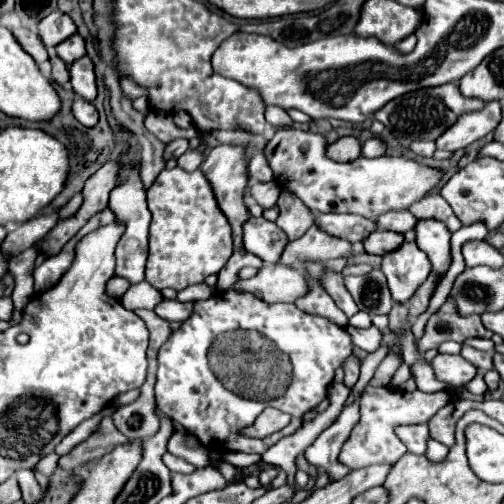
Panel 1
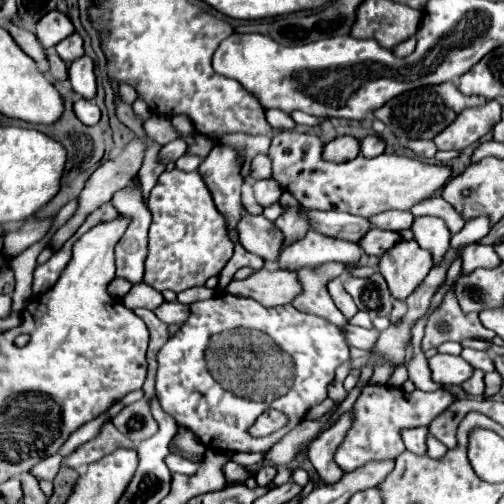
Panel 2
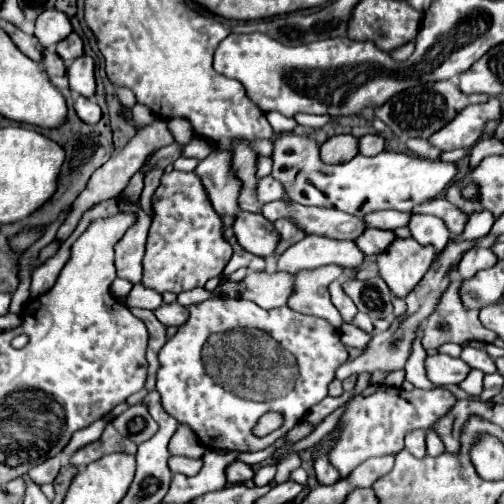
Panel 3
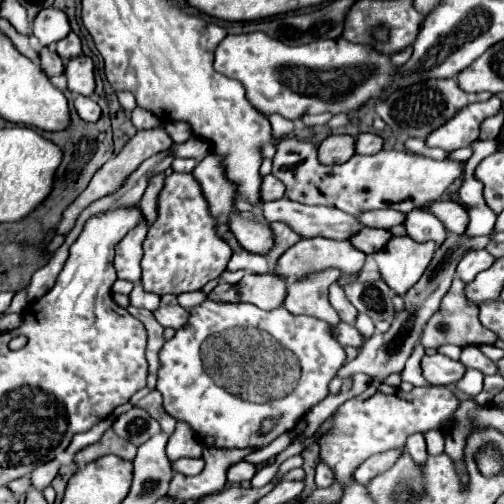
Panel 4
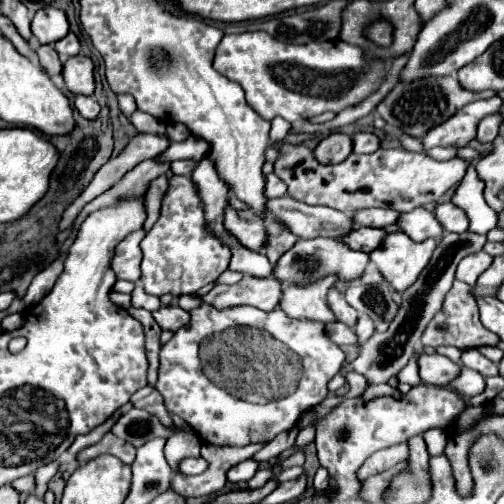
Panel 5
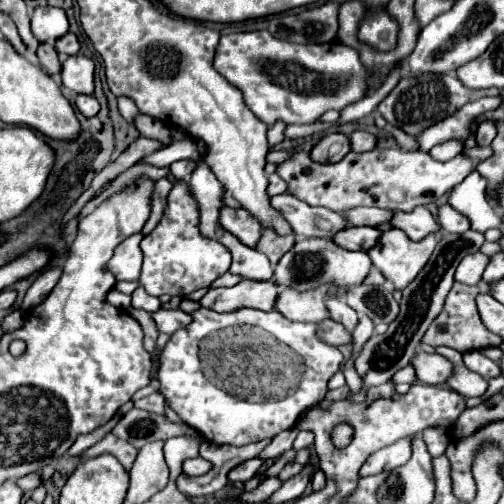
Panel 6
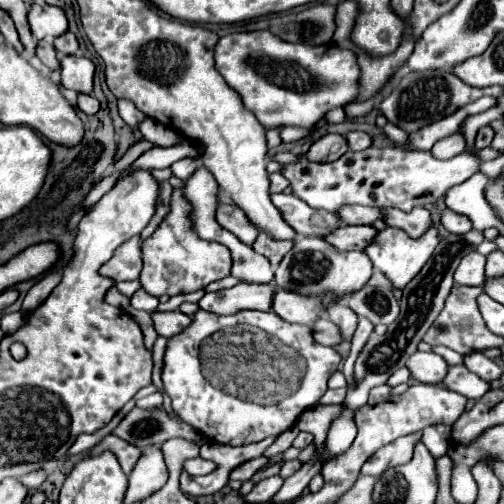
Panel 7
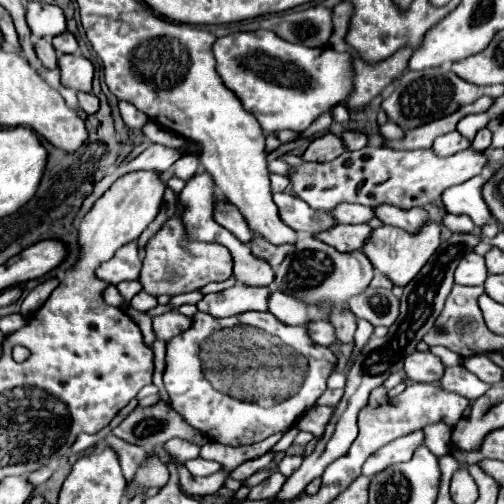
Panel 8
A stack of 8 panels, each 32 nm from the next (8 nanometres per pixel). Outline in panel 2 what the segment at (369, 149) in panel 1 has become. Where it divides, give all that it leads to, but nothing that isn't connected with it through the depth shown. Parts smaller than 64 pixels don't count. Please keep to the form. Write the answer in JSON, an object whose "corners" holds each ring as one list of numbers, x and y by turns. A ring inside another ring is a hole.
{"corners":[[368,136,368,138,364,138,364,140,360,142,362,156,366,156,366,158,374,158,374,156,384,154,384,148,386,148,386,144,384,144,384,140,378,138,378,136]]}

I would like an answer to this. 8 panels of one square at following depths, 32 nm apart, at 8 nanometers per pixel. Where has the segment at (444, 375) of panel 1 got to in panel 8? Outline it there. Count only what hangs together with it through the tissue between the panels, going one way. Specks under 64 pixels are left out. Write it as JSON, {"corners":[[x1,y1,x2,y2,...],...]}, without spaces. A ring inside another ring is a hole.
{"corners":[[414,352,406,358,404,370,414,382,438,382,444,374,444,364,432,352]]}

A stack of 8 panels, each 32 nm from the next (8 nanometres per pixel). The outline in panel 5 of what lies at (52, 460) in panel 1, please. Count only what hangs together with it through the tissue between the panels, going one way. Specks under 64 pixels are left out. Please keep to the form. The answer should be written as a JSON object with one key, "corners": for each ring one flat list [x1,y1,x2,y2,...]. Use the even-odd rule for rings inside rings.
{"corners":[[50,462,46,466,40,466,36,472,34,472,34,478,36,478,36,488,34,492,38,496,44,496,44,492,48,490,48,482,54,478,54,474,58,472,58,462]]}

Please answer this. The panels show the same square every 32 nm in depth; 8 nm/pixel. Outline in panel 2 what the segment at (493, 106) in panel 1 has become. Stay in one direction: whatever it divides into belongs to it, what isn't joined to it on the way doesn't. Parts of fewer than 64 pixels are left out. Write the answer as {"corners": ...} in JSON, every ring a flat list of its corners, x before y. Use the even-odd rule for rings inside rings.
{"corners":[[490,100,482,108,468,108,434,138,434,144,438,150,464,150,486,136,500,122,501,113,498,100]]}

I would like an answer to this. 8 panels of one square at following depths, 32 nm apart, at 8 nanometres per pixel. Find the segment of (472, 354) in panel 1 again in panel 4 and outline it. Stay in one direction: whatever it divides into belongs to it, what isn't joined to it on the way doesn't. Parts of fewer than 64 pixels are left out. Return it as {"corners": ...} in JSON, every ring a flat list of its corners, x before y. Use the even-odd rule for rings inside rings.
{"corners":[[466,346,466,348,462,348,460,360,462,360,464,364,468,364,468,368,476,368,476,370,480,370,482,374,496,374,496,372,498,372,496,364,494,364,488,356,484,356,484,354,480,352,480,348,476,348,476,346]]}

